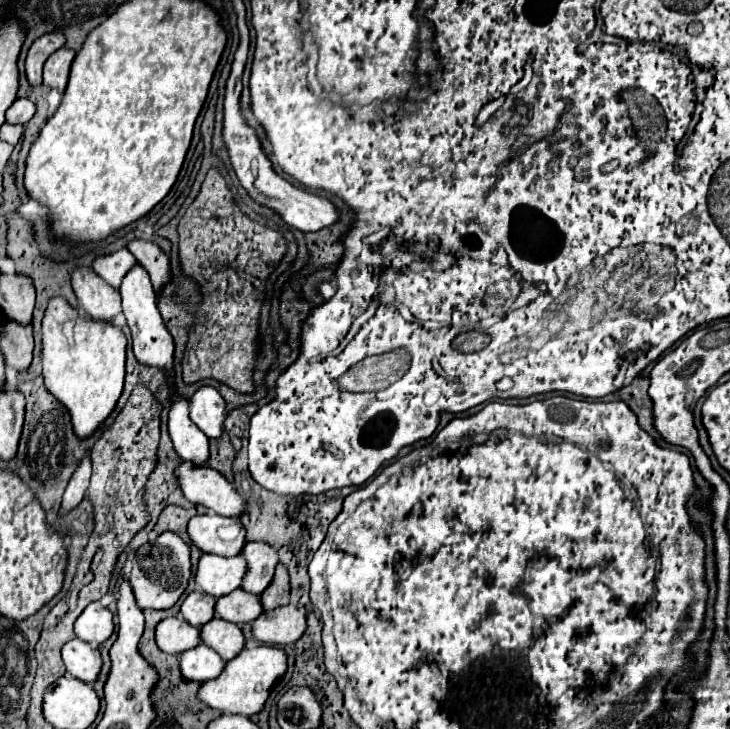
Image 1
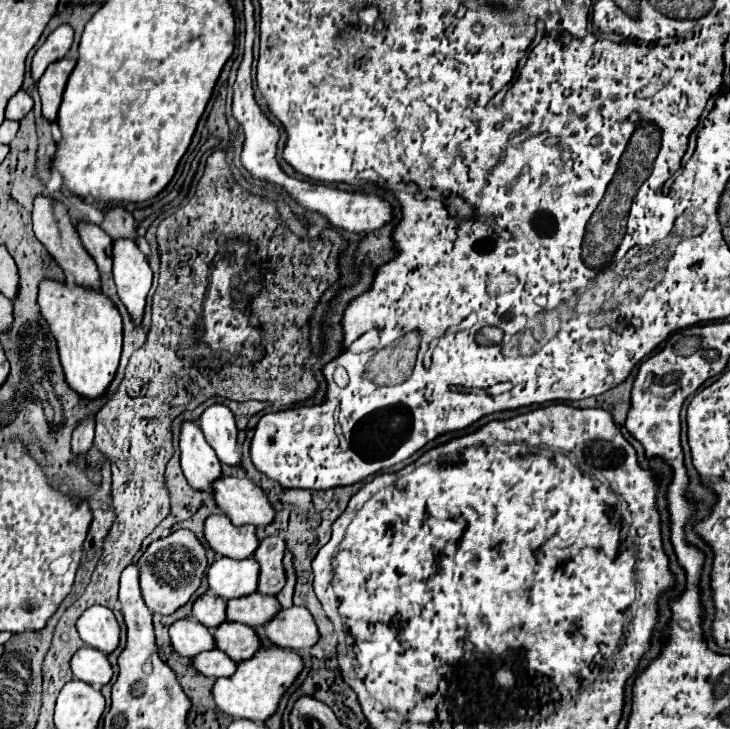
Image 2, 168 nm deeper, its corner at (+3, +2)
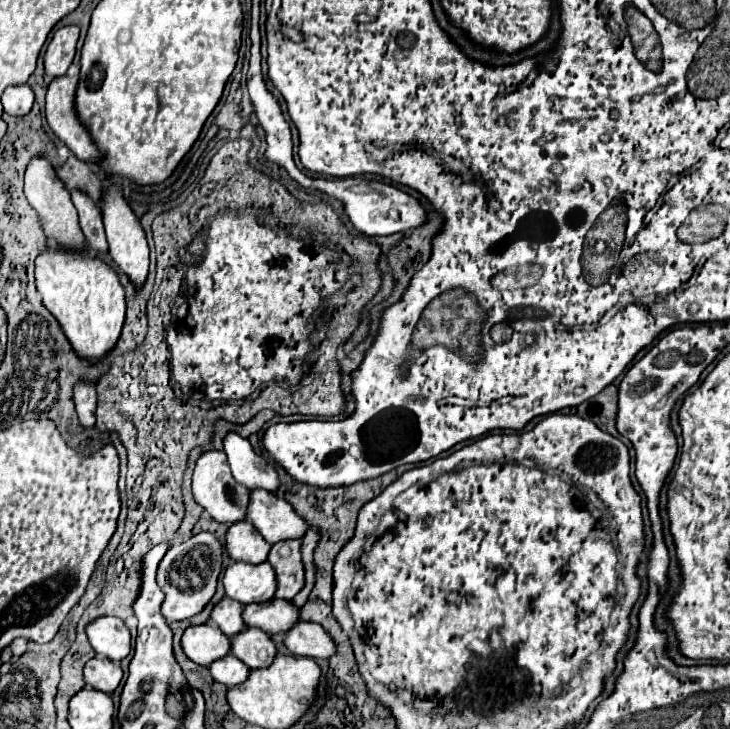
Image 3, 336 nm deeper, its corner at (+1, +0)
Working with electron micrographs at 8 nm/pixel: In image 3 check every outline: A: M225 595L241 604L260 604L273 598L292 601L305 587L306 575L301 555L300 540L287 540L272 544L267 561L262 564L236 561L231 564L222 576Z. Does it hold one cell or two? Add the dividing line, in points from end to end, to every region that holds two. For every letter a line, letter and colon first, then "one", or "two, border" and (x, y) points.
A: two, border (267, 560), (274, 569), (277, 578), (277, 588), (274, 594), (276, 596)

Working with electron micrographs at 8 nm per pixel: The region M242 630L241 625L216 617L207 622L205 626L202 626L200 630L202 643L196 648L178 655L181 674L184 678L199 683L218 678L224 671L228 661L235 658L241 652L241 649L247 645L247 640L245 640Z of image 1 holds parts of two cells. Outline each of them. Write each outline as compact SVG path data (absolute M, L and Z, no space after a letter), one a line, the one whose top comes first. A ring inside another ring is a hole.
M215 617L202 626L200 630L202 643L216 650L220 657L228 663L247 645L242 630L239 624Z
M204 643L179 654L178 658L184 678L199 683L218 678L227 664L216 650Z

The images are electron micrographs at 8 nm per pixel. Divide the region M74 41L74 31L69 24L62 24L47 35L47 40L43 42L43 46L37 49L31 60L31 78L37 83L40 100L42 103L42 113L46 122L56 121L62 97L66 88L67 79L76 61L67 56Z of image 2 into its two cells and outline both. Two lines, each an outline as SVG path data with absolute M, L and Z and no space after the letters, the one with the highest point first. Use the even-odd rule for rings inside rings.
M62 24L47 35L43 46L31 60L31 78L38 82L49 64L64 58L74 41L74 31L69 24Z
M65 55L64 58L49 64L41 79L36 82L43 106L43 117L47 123L56 121L67 79L69 79L75 63L73 58Z

